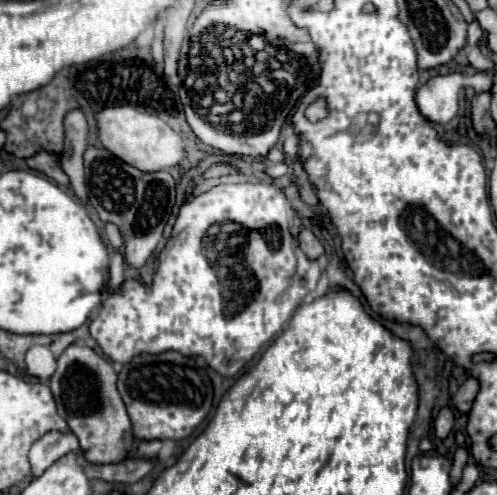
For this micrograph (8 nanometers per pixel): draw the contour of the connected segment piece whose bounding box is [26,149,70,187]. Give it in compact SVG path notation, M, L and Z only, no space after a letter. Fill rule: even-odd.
M42 149L42 151L38 151L36 155L32 155L30 159L26 159L26 163L28 163L30 169L40 171L40 173L44 173L46 177L54 179L58 185L64 185L64 187L70 185L70 179L68 179L68 175L64 173L62 163L60 163L60 157L58 157L56 153L50 153L50 151L44 151L44 149Z

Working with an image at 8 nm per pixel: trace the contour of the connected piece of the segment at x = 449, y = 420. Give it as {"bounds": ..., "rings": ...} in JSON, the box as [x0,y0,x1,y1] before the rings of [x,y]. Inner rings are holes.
{"bounds":[434,405,454,439],"rings":[[[446,405],[446,407],[442,407],[442,409],[440,409],[440,413],[438,413],[436,421],[434,421],[436,437],[446,439],[446,437],[450,435],[452,427],[454,427],[454,409],[452,409],[450,405]]]}

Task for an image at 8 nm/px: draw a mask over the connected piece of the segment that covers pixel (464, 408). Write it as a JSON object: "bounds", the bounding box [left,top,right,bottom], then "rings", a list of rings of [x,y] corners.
{"bounds":[454,377,480,415],"rings":[[[468,377],[468,379],[460,385],[458,393],[454,395],[454,407],[456,407],[460,413],[468,415],[470,409],[472,409],[474,399],[476,399],[476,395],[478,395],[478,389],[480,389],[480,381],[474,379],[474,377]]]}

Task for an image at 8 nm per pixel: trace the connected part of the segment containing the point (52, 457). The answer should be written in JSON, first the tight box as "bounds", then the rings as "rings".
{"bounds":[28,433,78,477],"rings":[[[46,433],[30,449],[28,461],[32,465],[32,475],[40,477],[52,463],[64,455],[78,449],[78,439],[74,433]]]}

